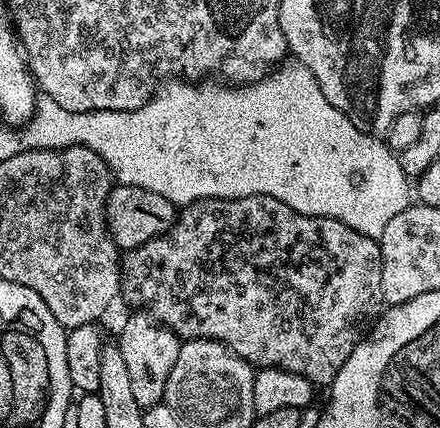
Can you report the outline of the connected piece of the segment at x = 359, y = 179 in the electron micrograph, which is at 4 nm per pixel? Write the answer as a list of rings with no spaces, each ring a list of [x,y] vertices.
[[[297,61],[284,62],[264,75],[262,79],[236,86],[239,87],[236,91],[222,91],[219,87],[198,87],[195,83],[198,82],[164,82],[152,94],[149,102],[132,111],[73,113],[69,109],[61,109],[61,105],[57,105],[57,101],[53,101],[53,97],[43,95],[40,110],[22,126],[20,146],[29,151],[44,151],[45,149],[59,151],[63,147],[88,147],[94,155],[103,159],[103,164],[111,170],[116,184],[137,189],[149,189],[149,193],[161,193],[161,197],[165,197],[170,203],[176,205],[195,203],[198,199],[240,199],[250,195],[268,195],[277,197],[277,201],[285,201],[285,205],[289,205],[289,209],[293,209],[297,213],[328,215],[331,219],[336,219],[357,229],[357,233],[365,233],[372,237],[378,237],[385,229],[385,225],[389,225],[389,221],[393,221],[393,217],[397,217],[397,213],[401,213],[408,207],[407,183],[409,183],[409,177],[401,169],[396,152],[392,151],[382,138],[367,135],[361,129],[357,129],[357,125],[353,125],[353,121],[349,121],[349,117],[345,117],[345,113],[341,113],[341,109],[329,105],[329,97],[325,97],[325,93],[321,93],[321,85],[317,85],[317,77],[313,77],[313,73],[309,73],[309,69],[305,69],[305,65],[301,65]]]

